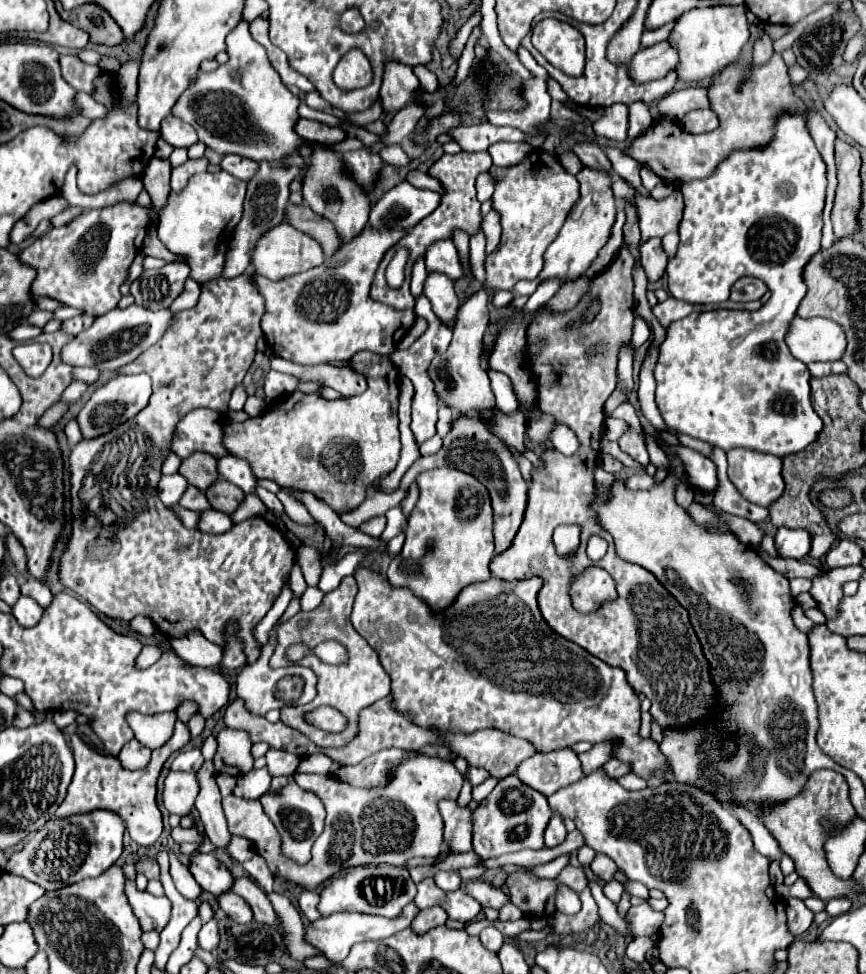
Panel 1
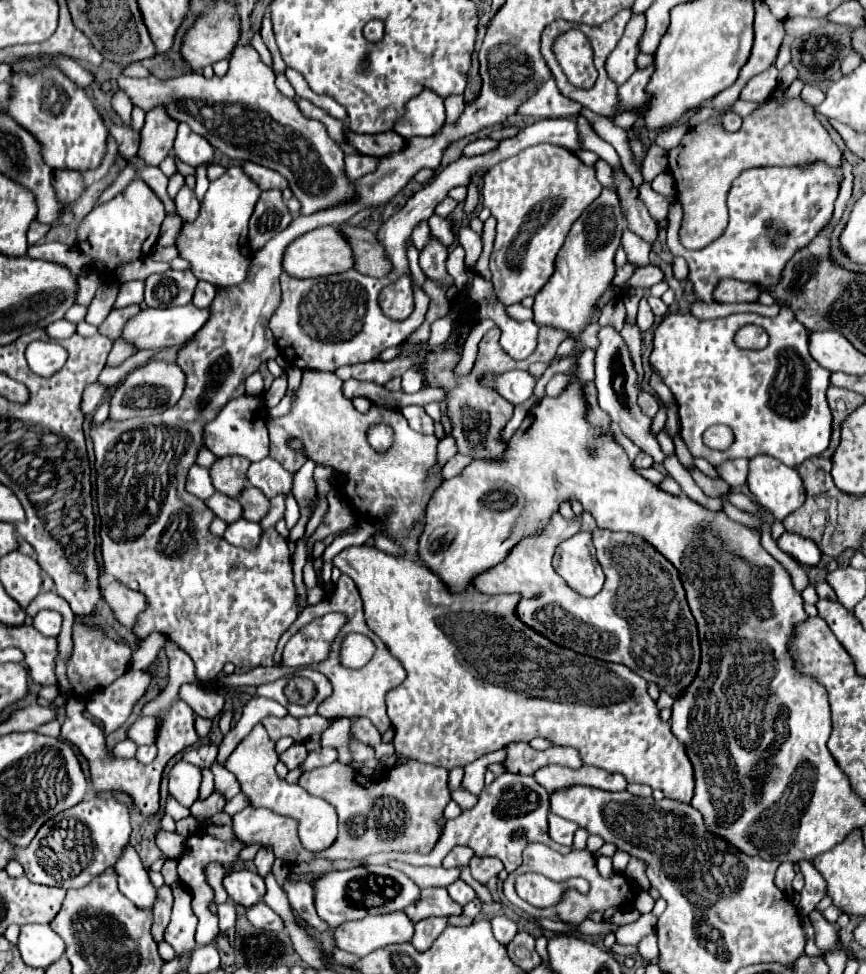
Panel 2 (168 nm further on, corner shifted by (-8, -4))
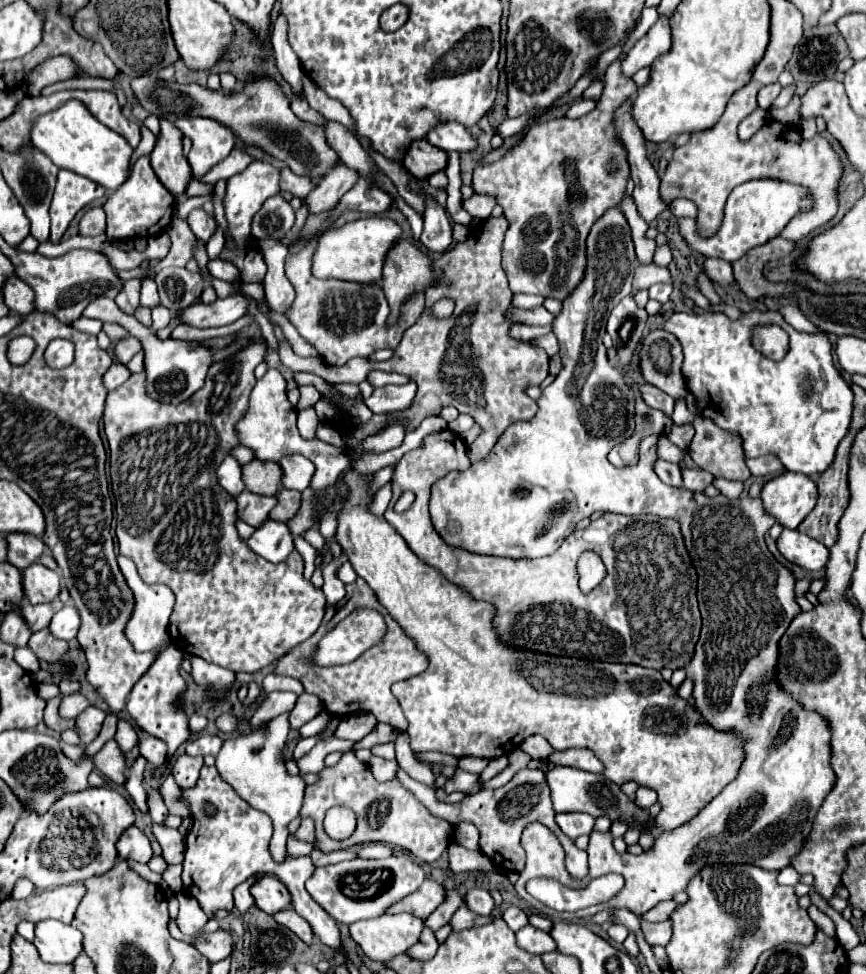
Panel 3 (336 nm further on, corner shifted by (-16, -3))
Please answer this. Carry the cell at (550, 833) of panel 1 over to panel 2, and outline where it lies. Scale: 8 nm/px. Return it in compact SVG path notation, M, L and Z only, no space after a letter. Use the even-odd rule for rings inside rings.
M554 814L548 816L548 822L550 822L550 838L562 846L572 846L572 838L574 838L574 832L578 826L574 822L554 816Z

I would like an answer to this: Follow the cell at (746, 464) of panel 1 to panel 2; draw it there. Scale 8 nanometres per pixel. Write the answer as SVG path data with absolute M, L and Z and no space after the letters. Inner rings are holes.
M766 454L754 456L748 464L748 488L756 502L784 520L804 502L804 486L796 472Z

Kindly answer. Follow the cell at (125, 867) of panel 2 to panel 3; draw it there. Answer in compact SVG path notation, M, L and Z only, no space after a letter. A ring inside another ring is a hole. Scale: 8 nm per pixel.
M128 827L116 841L116 849L118 849L118 855L122 859L136 859L140 863L148 863L150 857L152 857L152 849L150 849L150 841L148 837L136 827Z

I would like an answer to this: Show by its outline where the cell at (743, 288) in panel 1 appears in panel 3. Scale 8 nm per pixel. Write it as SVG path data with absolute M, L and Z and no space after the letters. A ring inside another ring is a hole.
M706 257L704 259L704 273L720 283L720 285L730 285L734 283L734 277L732 277L732 267L728 261L722 261L722 259L716 259L716 257Z

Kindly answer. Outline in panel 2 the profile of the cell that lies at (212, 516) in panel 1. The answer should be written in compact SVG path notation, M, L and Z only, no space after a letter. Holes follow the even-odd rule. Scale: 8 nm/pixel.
M236 520L232 524L228 524L226 532L224 532L224 540L232 546L240 546L246 550L252 550L258 546L262 528L256 522L248 522L248 520Z

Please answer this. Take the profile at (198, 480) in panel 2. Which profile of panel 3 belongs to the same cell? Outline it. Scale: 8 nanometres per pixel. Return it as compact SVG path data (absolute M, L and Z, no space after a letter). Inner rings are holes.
M228 455L228 457L222 461L222 465L218 467L216 473L218 473L220 485L222 485L228 493L234 493L234 497L240 495L240 493L246 489L244 481L242 481L242 465L240 465L232 455Z

